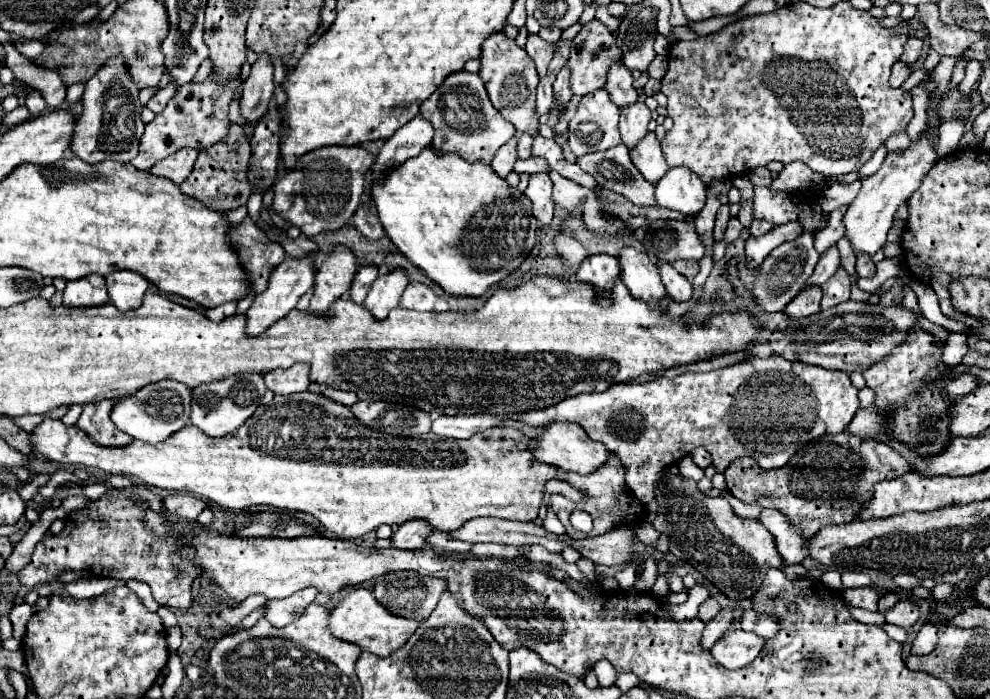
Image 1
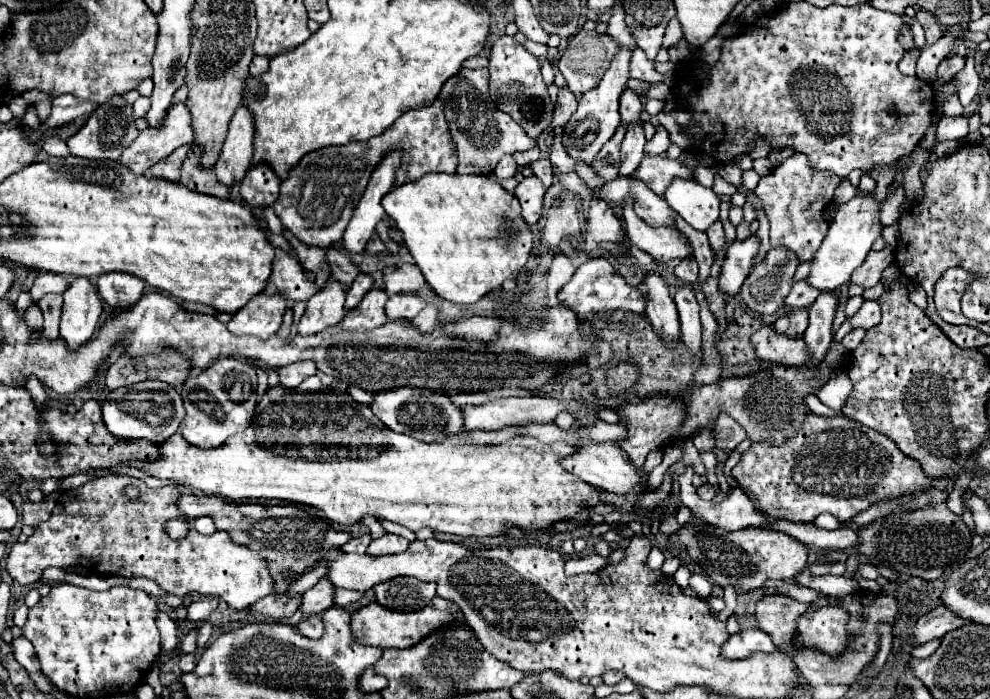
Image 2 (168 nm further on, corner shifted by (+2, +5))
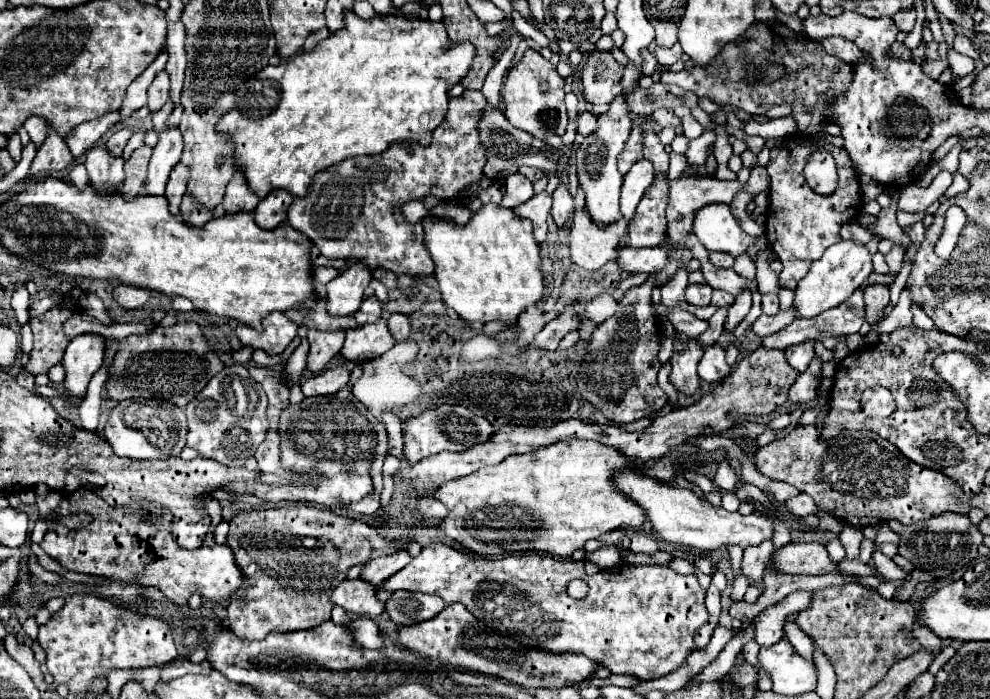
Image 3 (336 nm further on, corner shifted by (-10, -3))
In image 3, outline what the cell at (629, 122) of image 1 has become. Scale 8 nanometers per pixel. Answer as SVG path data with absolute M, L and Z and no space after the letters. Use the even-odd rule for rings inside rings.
M640 159L638 163L634 163L632 169L626 173L624 185L622 185L622 197L620 197L620 209L624 213L624 219L628 221L632 219L636 205L640 203L652 179L654 179L654 169L652 169L652 163L646 159Z

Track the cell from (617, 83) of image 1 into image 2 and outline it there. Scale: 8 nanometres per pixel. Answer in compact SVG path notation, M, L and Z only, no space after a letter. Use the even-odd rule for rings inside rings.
M626 87L626 93L622 93L620 97L620 115L622 115L622 123L632 123L632 121L640 121L642 115L642 103L640 97Z

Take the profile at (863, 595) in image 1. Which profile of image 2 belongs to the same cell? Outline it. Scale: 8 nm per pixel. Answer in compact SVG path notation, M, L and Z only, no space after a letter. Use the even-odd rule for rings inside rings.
M804 571L796 577L796 581L804 587L812 587L824 595L832 595L832 597L846 597L846 595L854 595L860 593L860 585L856 579L846 577L846 575L820 575L820 577L812 577L810 571Z

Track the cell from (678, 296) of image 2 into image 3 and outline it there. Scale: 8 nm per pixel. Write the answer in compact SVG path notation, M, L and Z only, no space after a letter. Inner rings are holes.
M712 345L704 349L704 357L698 365L698 375L708 381L708 383L718 383L722 379L726 379L732 373L730 365L726 363L726 353L724 349Z

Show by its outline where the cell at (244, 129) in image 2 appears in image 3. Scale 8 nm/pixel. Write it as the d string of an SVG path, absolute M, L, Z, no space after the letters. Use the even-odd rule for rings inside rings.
M234 171L234 177L228 183L228 189L226 189L226 195L222 201L222 207L226 209L226 213L234 215L234 213L242 213L242 211L254 211L258 203L260 203L260 199L248 189L242 173Z

